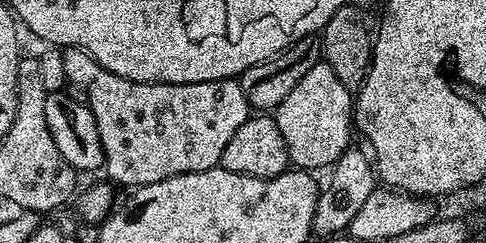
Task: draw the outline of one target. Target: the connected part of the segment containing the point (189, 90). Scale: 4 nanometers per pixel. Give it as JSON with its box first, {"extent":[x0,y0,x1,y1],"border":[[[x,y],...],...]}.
{"extent":[61,48,250,187],"border":[[[65,48],[61,57],[67,84],[77,85],[84,92],[83,100],[96,120],[104,152],[103,172],[108,172],[117,186],[139,187],[165,181],[183,173],[201,173],[217,168],[222,159],[222,151],[226,151],[226,143],[230,143],[234,131],[238,131],[238,127],[242,127],[242,123],[246,123],[250,116],[248,100],[236,79],[158,85],[114,75],[114,71],[99,65],[84,49]]]}

